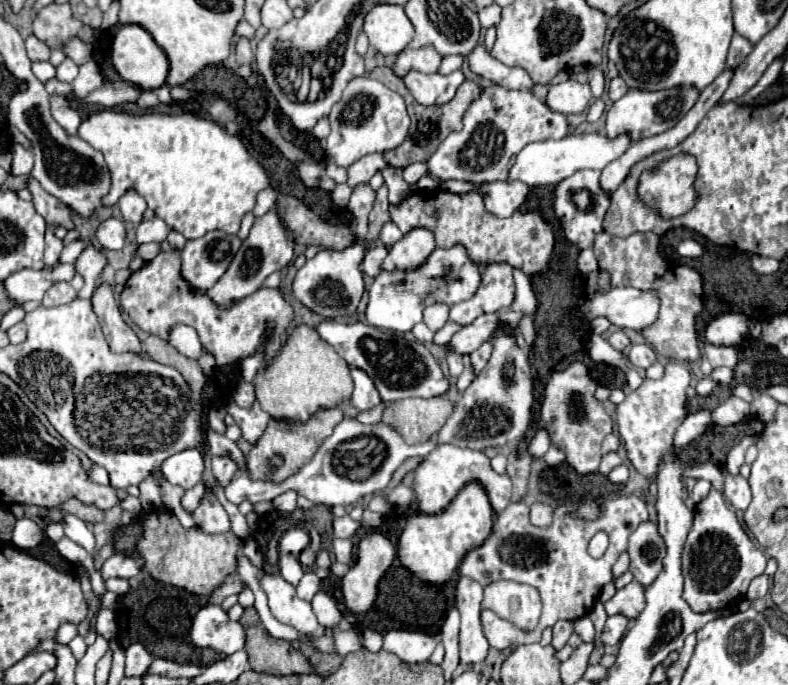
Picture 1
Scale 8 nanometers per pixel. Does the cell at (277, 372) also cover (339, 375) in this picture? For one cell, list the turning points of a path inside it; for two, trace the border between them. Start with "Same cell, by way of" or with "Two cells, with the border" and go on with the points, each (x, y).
Same cell, by way of (308, 374)

